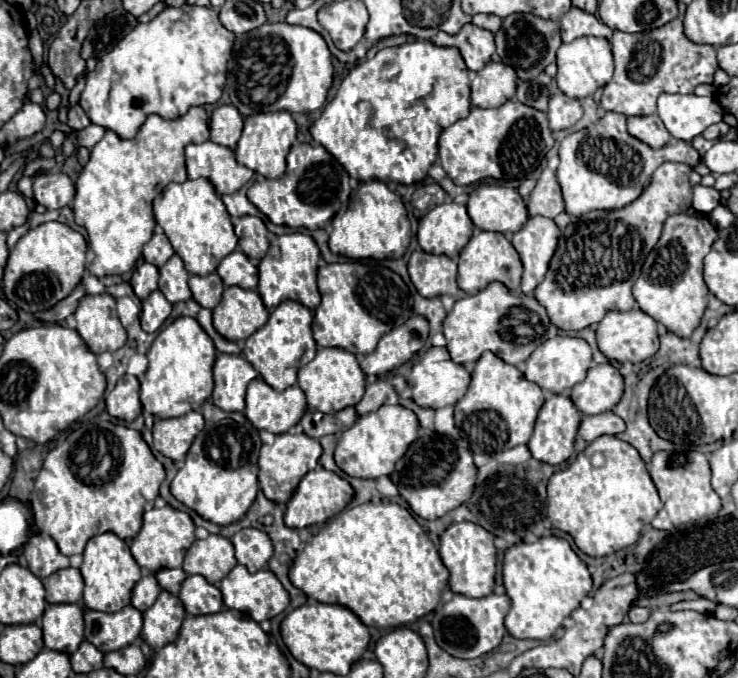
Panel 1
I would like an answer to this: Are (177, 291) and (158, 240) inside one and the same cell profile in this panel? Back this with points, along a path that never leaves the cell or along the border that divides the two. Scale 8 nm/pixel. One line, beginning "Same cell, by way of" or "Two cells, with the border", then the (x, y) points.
Two cells, with the border (159, 269), (162, 266), (164, 266), (164, 264), (166, 264), (166, 262), (168, 262), (168, 260), (172, 256), (174, 256), (175, 253)

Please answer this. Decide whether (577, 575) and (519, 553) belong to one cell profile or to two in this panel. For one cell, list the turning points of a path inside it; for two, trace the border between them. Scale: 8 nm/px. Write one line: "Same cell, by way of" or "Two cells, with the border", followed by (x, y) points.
Same cell, by way of (559, 560), (548, 554), (526, 550)

